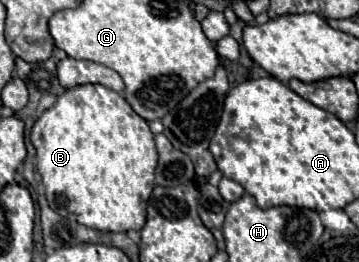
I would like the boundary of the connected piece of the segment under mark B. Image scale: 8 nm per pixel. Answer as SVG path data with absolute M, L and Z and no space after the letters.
M83 84L65 90L55 106L45 110L33 124L31 144L37 150L37 170L45 186L47 202L55 212L61 216L75 214L79 224L105 232L141 230L145 226L145 208L153 190L157 150L149 124L135 114L121 94L101 84Z

